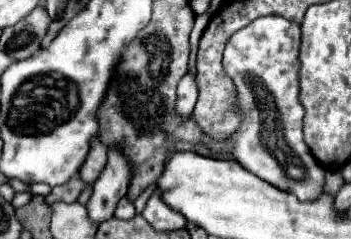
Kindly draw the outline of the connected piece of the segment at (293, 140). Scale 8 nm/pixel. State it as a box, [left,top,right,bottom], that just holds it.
[223,16,325,200]

